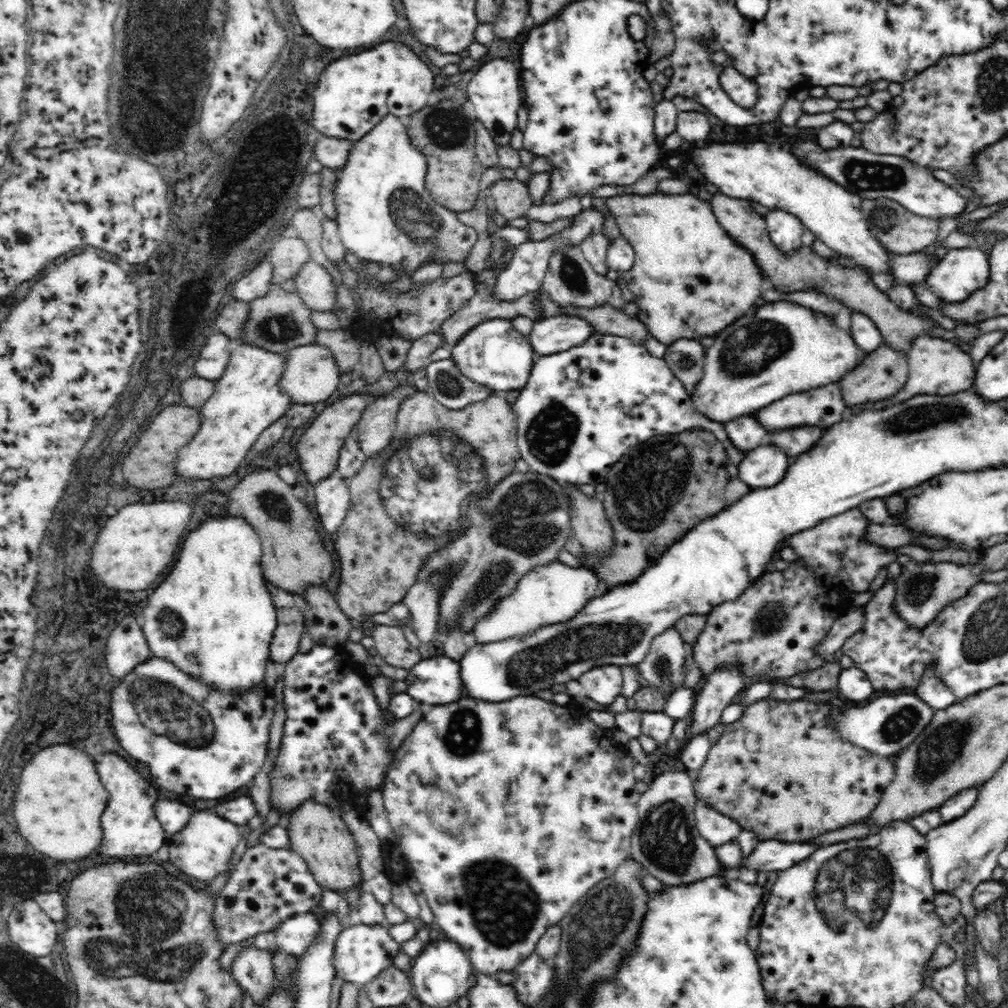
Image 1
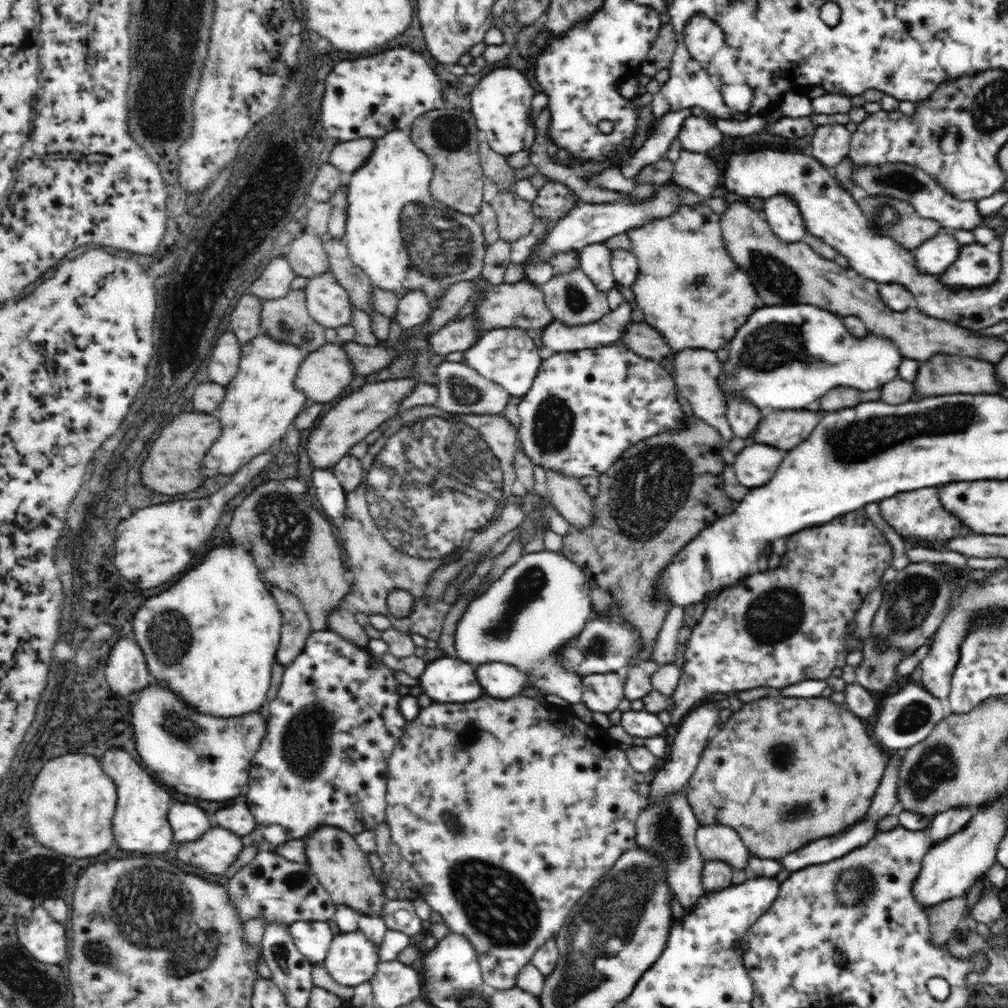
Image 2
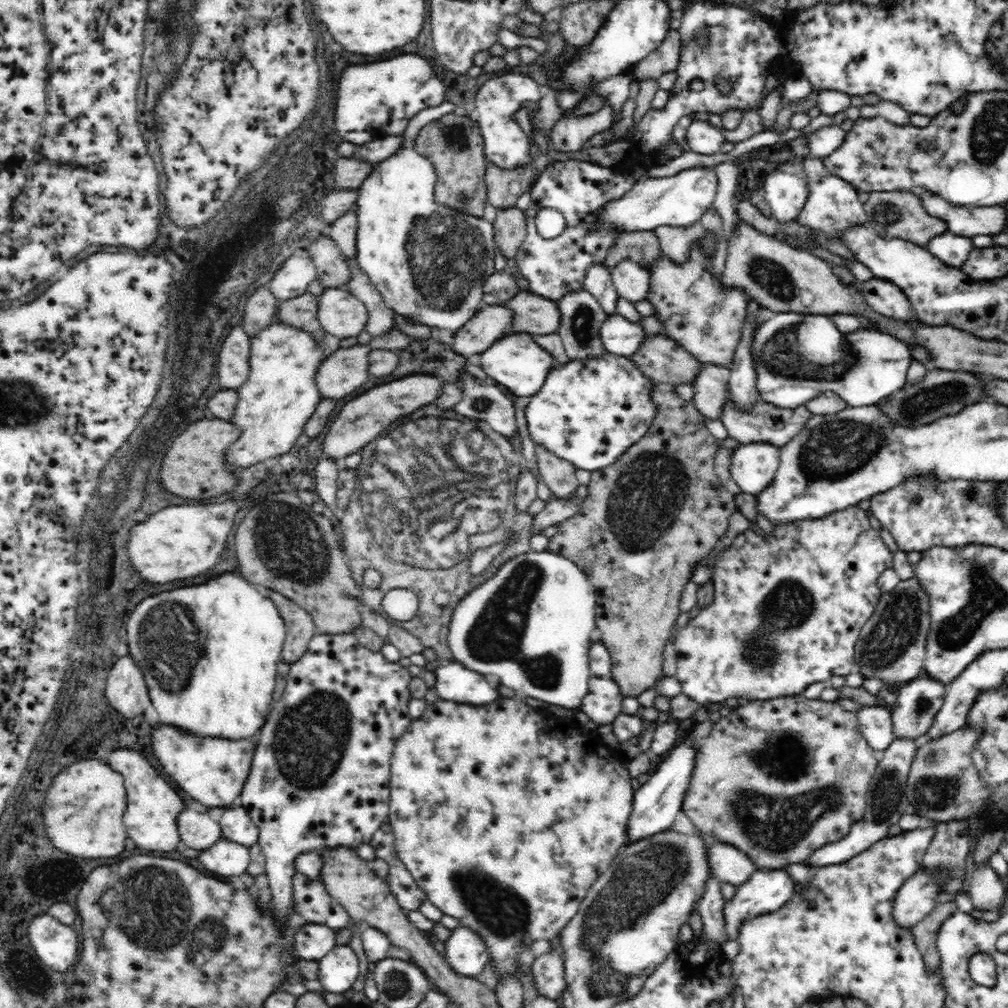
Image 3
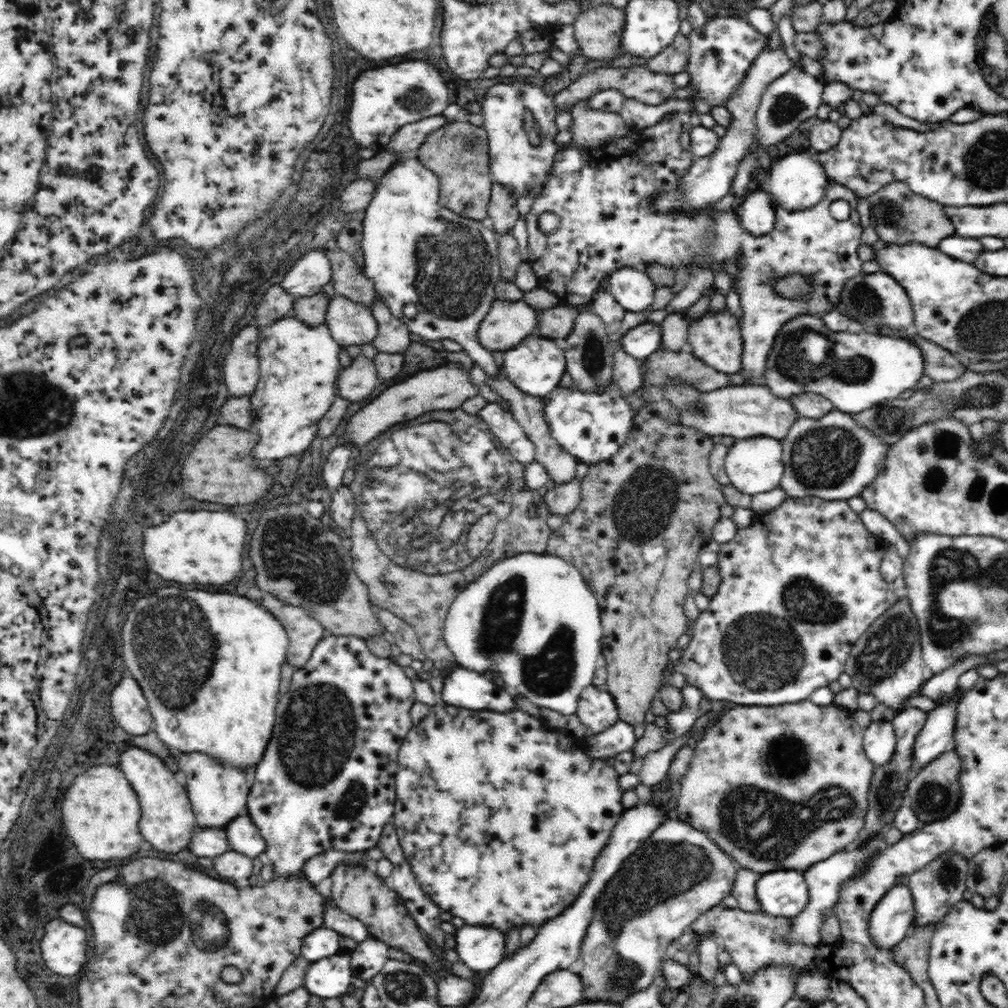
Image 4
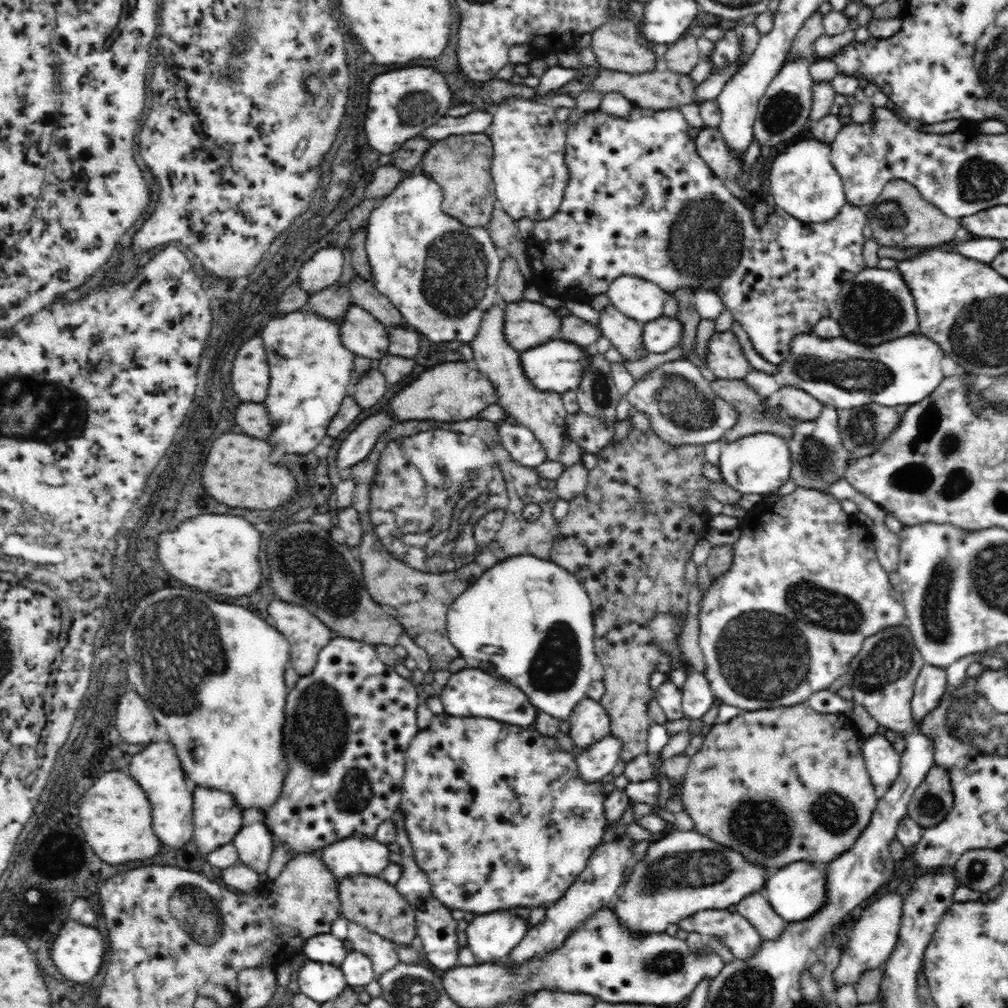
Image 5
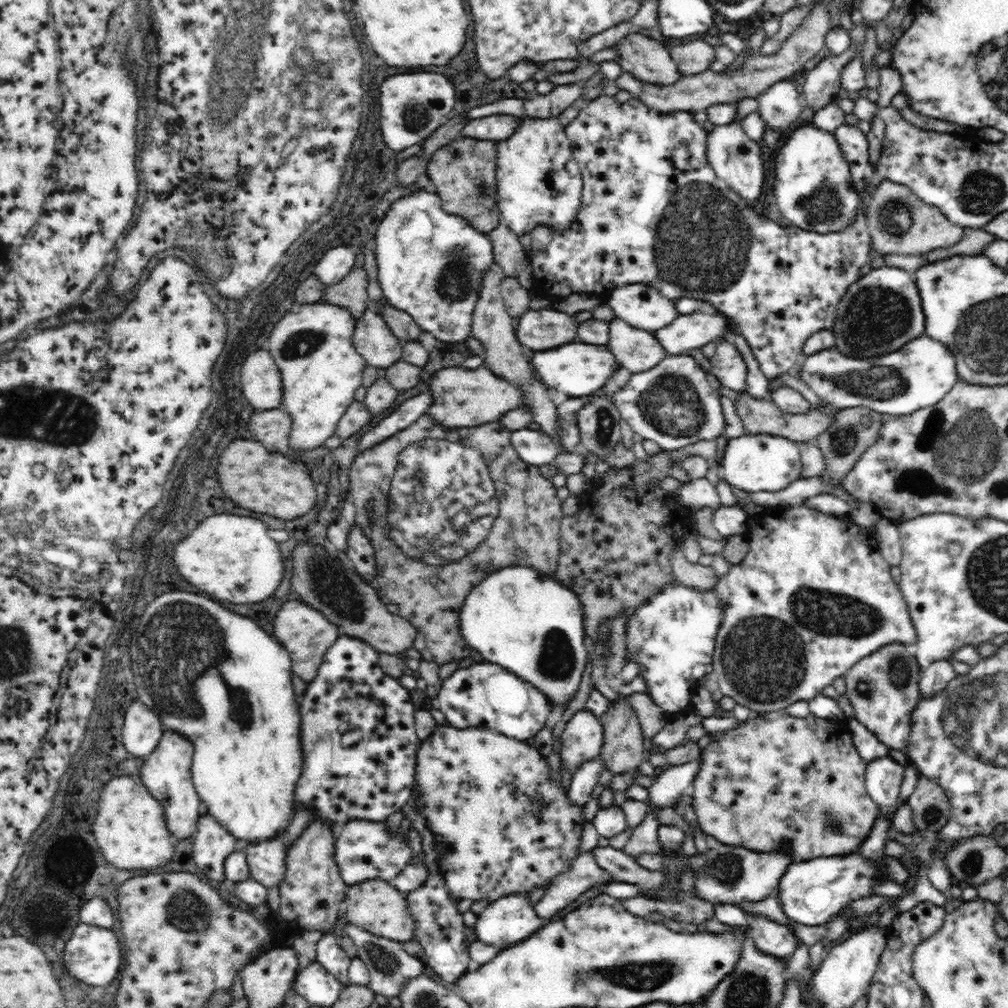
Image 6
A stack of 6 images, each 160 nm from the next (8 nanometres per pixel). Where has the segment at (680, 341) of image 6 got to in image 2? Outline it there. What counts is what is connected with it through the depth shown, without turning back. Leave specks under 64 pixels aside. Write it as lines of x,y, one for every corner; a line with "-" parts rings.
625,300
616,310
611,310
600,320
587,325
568,327
554,320
540,330
542,342
546,348
558,353
600,348
611,345
614,341
621,342
626,328
632,324
632,311
632,305

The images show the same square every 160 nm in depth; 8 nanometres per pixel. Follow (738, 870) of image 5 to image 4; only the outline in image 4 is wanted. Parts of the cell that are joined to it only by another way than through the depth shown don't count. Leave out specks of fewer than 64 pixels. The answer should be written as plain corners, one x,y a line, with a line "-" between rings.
669,817
664,821
661,826
658,826
656,830
645,840
625,861
625,864
621,866
620,872
616,873
612,880
609,880
609,884
605,888
605,892
598,897
597,905
593,911
592,920
589,922
588,930
585,933
584,942
581,946
581,955
584,958
584,969
581,977
581,984
585,990
585,996
583,1002
599,1002
600,1000
609,1000
613,1003
620,1003
634,992
644,990
654,979
659,972
659,967
663,964
663,957
671,952
670,942
674,938
678,938
682,934
682,930
690,924
695,922
700,915
704,912
714,908
716,905
722,904
723,900
732,895
733,878
737,876
738,865
734,863
727,852
724,852
705,832
696,830
692,825
685,823
684,821
678,822
677,817

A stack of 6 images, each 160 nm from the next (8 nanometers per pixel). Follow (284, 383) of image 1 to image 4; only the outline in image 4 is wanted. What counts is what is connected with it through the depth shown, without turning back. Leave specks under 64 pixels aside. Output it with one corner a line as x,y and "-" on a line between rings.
360,355
347,369
339,372
337,389
342,398
350,402
360,402
372,394
374,386
380,384
377,368
372,360

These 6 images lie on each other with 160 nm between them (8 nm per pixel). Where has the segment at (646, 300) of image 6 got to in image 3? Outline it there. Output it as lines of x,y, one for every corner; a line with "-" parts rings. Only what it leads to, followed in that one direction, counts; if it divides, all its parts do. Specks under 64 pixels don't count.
622,260
611,270
611,278
620,299
635,305
647,300
649,293
649,273
642,265
632,260

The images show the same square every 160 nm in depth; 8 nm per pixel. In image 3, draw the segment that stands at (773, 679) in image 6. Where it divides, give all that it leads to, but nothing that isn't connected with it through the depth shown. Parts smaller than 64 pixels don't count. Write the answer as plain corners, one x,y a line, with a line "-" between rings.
858,506
848,507
843,508
842,511
831,512
830,515
823,516
822,519
810,519
806,522
783,523
781,526
772,528
771,533
764,532
764,534
757,534
749,528
736,536
732,542
730,550
724,552
723,555
720,555
719,558
716,559
715,574
712,575
712,581
715,588
715,595
713,596
712,604
706,606
706,608
704,608
698,616
690,619
688,624
686,624
682,630
675,633
674,639
672,639
677,658
676,679
680,682
680,685
682,685
683,695
686,697
690,696
692,700
696,700
696,702
699,702
703,706
706,706
711,702
728,702
729,698
736,698
742,703
757,700
763,701
778,697
802,695
804,690
806,690
810,684
818,684
818,682
827,684
833,676
846,677
849,674
858,673
859,669
855,667
855,645
860,639
862,628
868,624
868,620
871,620
873,613
876,612
877,605
879,604
879,600
883,594
878,586
878,579
880,578
883,570
893,566
893,552
891,552
886,543
884,543
884,539
880,536
879,530
874,530
874,528
870,526
870,522
868,522
868,515
869,514
866,514
864,509
861,509

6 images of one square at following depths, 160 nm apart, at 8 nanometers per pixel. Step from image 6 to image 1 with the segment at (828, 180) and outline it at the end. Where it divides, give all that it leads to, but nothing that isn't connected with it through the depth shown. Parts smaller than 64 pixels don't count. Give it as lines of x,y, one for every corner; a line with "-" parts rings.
780,208
770,209
766,213
765,223
772,242
782,254
794,254
803,246
801,238
805,228
796,215
781,211

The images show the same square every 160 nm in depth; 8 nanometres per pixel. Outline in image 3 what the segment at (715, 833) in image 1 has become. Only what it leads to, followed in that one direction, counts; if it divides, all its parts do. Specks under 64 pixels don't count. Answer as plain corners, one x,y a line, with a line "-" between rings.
723,841
706,845
706,854
713,876
720,883
728,883
737,888
745,884
758,869
747,853
735,845
724,844

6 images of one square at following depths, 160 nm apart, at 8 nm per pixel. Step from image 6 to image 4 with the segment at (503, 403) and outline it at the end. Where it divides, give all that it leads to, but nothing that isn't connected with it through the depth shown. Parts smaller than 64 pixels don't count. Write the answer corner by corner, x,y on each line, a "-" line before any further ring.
458,363
443,367
426,367
420,370
416,376
388,388
376,400
372,400
368,406
364,406
360,412
356,412
346,426
344,440
354,442
356,446
365,446
374,440
378,434
386,432
399,422
418,418
433,410
460,409
466,399
474,398
476,395
480,395
479,393
479,387
470,379
470,370

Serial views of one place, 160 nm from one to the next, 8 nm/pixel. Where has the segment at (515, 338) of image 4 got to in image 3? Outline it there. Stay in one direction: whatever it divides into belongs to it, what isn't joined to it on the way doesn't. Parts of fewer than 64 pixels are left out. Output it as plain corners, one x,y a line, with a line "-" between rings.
484,304
453,336
453,349
464,358
483,353
501,337
512,332
513,316
514,313
503,304

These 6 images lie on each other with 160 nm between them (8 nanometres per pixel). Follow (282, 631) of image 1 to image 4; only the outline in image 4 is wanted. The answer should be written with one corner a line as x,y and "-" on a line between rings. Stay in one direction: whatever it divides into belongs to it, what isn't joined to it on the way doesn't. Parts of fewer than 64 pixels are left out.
268,592
264,594
262,604
284,624
289,637
286,661
296,669
302,668
308,662
316,644
326,636
325,629
321,627
318,620
312,619
312,616
308,616
302,608
288,606

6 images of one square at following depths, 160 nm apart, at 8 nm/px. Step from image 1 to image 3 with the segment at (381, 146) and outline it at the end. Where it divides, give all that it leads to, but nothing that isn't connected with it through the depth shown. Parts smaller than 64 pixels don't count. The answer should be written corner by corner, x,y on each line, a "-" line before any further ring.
444,100
435,107
428,107
424,110
421,110
410,120
408,127
403,133
405,137
405,144
401,146
400,149
397,149
393,156
390,156
388,160
384,160
381,163
378,163
371,173
363,180
363,183
360,185
360,188
357,190
357,237
356,237
356,248
357,253
355,256
355,262
359,267
368,275
370,279
370,284
374,286
380,294
383,296
384,302
388,308
394,311
394,314
403,316
405,319
412,318
410,322
418,323
421,325
426,325
431,327
437,327
442,330
446,329
448,332
452,333
452,336
458,332
458,329
461,329
465,324
475,316
478,310
481,310
483,304
482,297
484,296
484,291
482,288
486,279
491,277
496,271
496,266
494,263
495,254
497,248
495,247
495,232
493,229
493,224
488,223
482,218
478,218
472,215
464,214
460,211
455,211
452,208
437,204
435,202
435,184
437,181
437,174
435,168
431,164
430,160
427,160
426,157
421,156
421,154
414,149
416,144
416,136
420,133
420,130
431,124
433,120
438,120
441,116
446,116
446,114
453,114
456,109
456,104
453,102

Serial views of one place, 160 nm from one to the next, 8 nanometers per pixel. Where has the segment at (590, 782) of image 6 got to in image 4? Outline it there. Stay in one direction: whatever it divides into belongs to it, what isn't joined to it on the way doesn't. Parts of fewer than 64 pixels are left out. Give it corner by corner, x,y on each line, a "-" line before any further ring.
620,720
602,733
585,736
584,740
586,755
594,760
614,760
617,755
631,751
637,742
634,726

